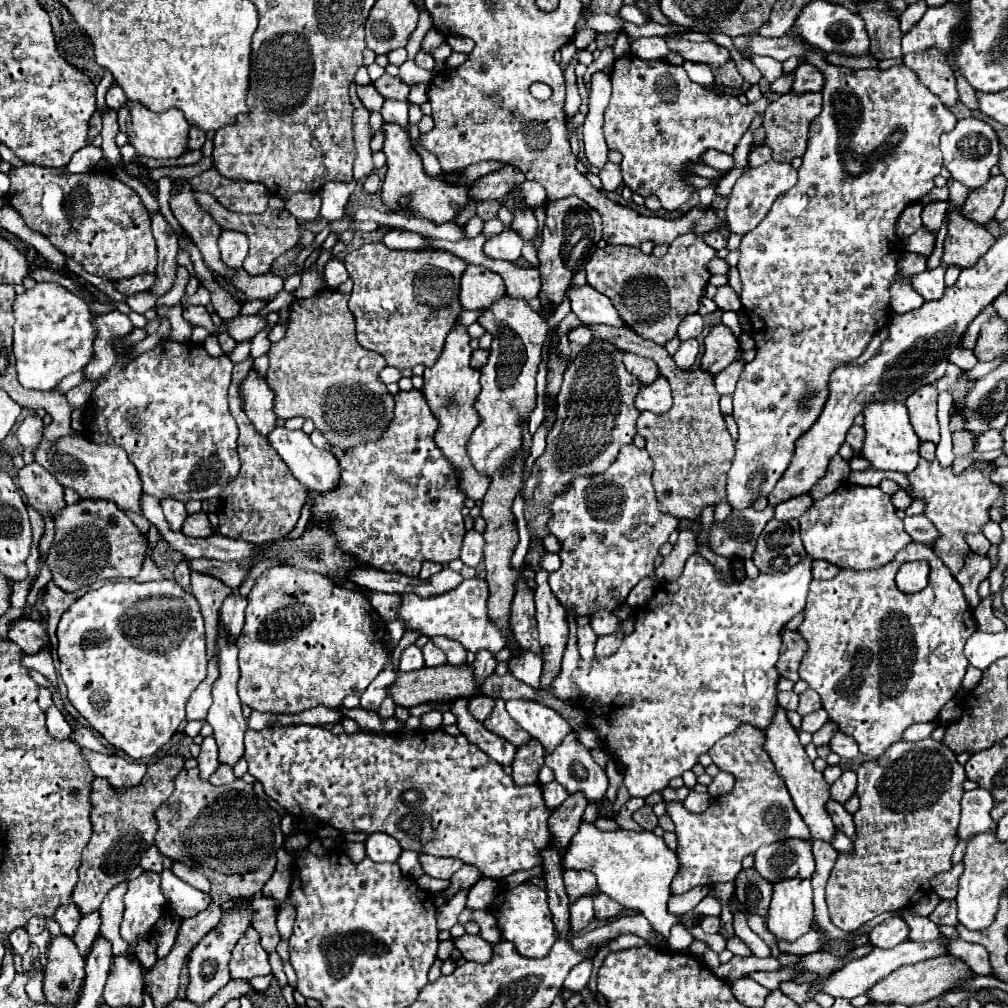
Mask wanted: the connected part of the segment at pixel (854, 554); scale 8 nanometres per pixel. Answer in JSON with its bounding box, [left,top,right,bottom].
[799,482,913,569]

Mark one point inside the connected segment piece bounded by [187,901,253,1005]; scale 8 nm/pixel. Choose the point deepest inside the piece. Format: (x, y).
(208, 961)

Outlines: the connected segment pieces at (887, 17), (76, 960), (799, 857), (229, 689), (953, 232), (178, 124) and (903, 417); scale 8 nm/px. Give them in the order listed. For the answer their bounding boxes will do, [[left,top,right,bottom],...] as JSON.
[[859,1,903,59],[43,935,85,1007],[755,839,815,883],[207,627,247,765],[943,209,995,269],[119,101,189,159],[863,403,919,473]]

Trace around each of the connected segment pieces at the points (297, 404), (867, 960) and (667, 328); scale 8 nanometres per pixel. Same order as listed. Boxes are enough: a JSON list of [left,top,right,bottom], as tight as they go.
[[267,289,393,449],[821,941,947,999],[585,233,715,345]]

